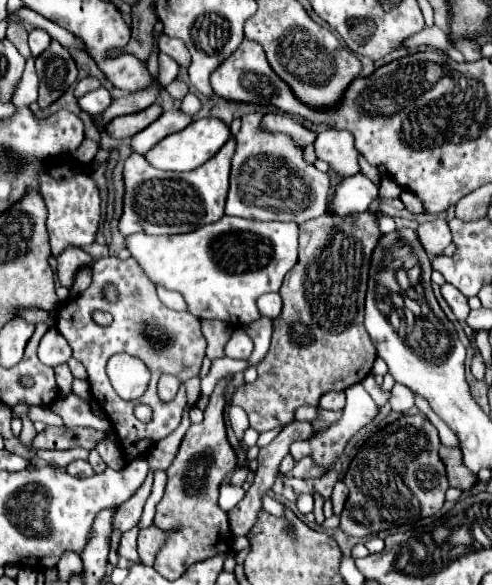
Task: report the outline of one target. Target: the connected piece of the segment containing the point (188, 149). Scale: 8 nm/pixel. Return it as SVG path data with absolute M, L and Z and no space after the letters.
M215 117L197 119L191 125L187 125L185 129L161 139L155 147L151 147L145 153L145 159L155 169L163 169L163 171L193 171L199 165L203 165L205 161L209 161L225 145L227 139L229 139L229 127L221 119L215 119Z

